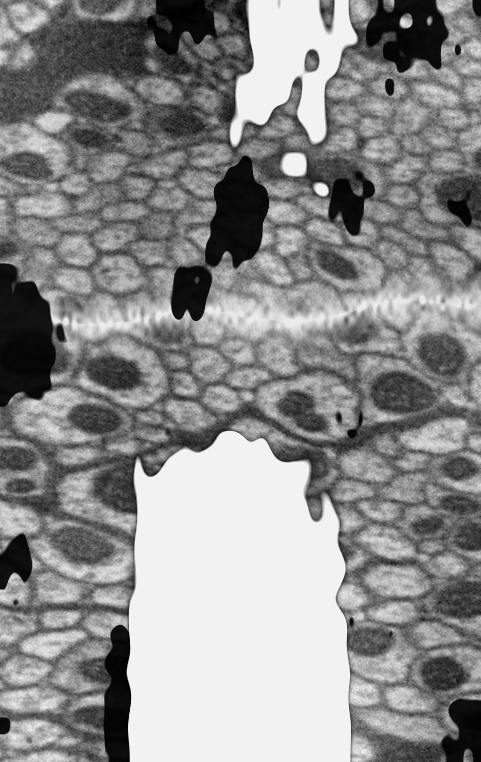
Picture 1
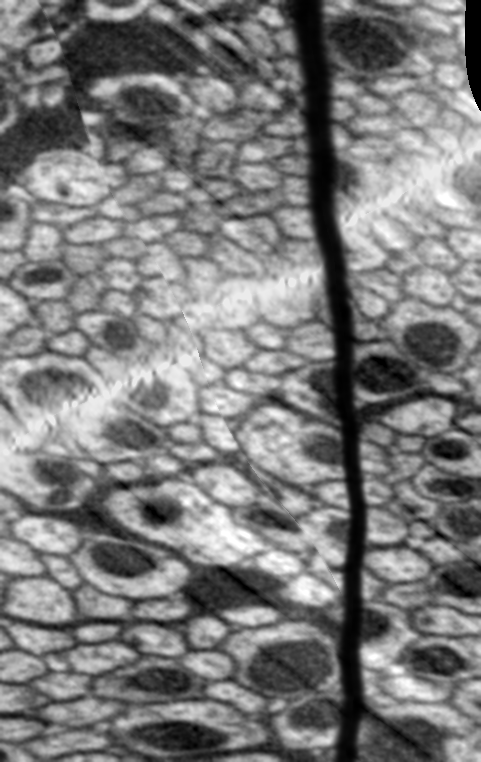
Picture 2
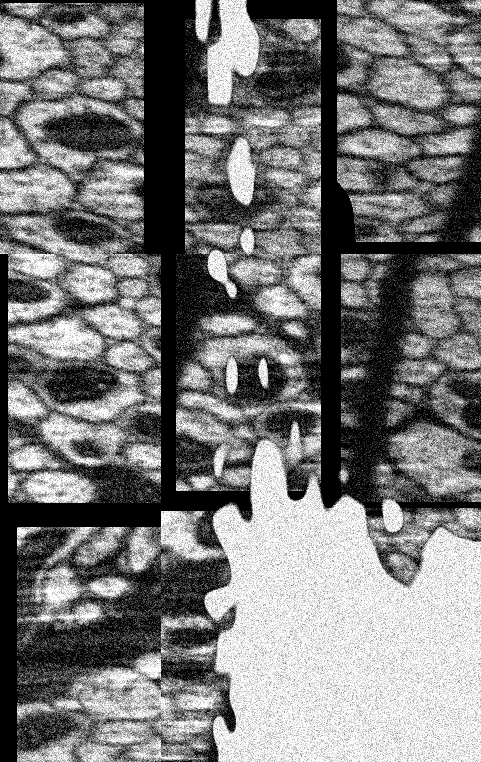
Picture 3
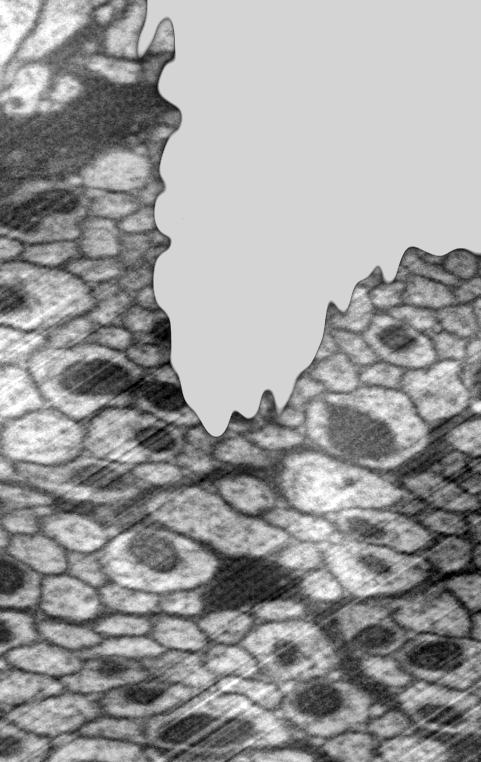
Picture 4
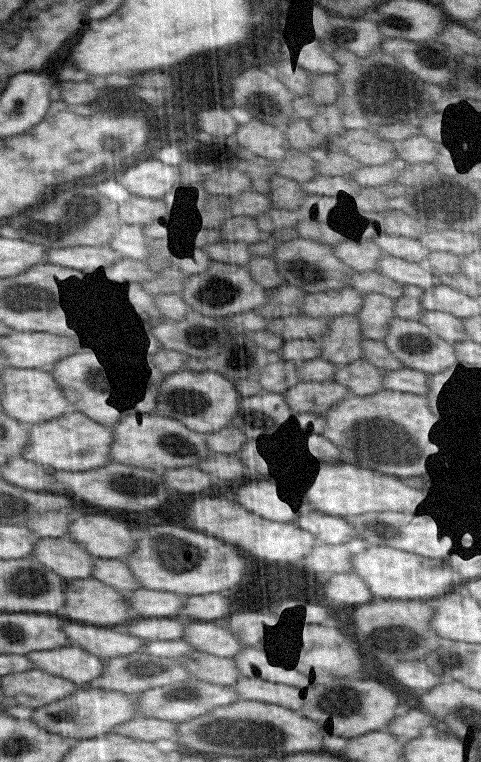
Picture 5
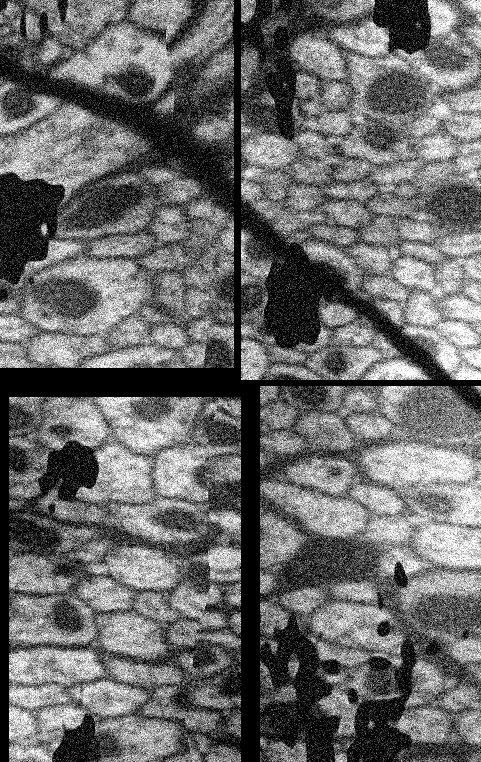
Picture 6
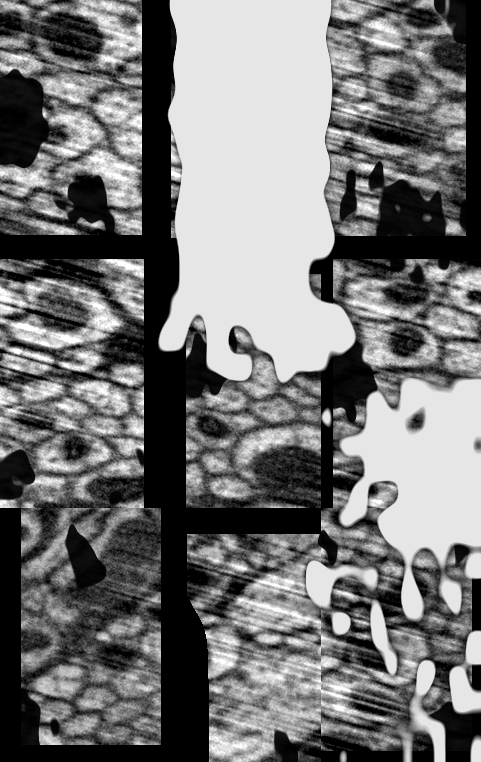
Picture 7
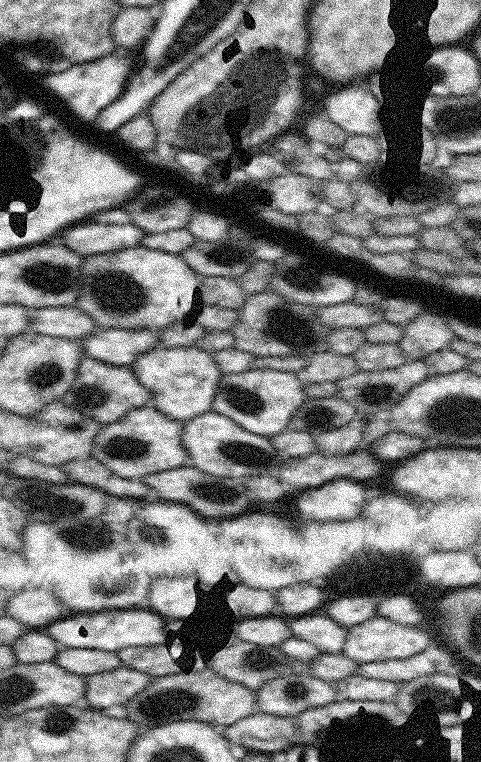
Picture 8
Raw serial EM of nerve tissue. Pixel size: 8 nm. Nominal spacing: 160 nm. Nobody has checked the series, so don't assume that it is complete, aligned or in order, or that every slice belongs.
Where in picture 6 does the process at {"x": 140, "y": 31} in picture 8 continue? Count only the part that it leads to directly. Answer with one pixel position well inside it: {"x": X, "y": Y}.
{"x": 160, "y": 13}

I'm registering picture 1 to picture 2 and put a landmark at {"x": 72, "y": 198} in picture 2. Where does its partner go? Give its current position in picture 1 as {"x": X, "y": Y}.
{"x": 52, "y": 178}

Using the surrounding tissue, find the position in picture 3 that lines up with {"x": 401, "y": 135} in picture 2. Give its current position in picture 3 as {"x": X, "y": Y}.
{"x": 285, "y": 158}

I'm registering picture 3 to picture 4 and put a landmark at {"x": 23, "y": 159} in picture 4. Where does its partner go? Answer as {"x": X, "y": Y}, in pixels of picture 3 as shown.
{"x": 51, "y": 689}

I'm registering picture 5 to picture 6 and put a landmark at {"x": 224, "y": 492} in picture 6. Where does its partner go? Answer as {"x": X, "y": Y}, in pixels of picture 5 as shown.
{"x": 207, "y": 509}

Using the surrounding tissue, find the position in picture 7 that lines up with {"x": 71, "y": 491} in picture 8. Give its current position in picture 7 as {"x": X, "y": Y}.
{"x": 60, "y": 228}

